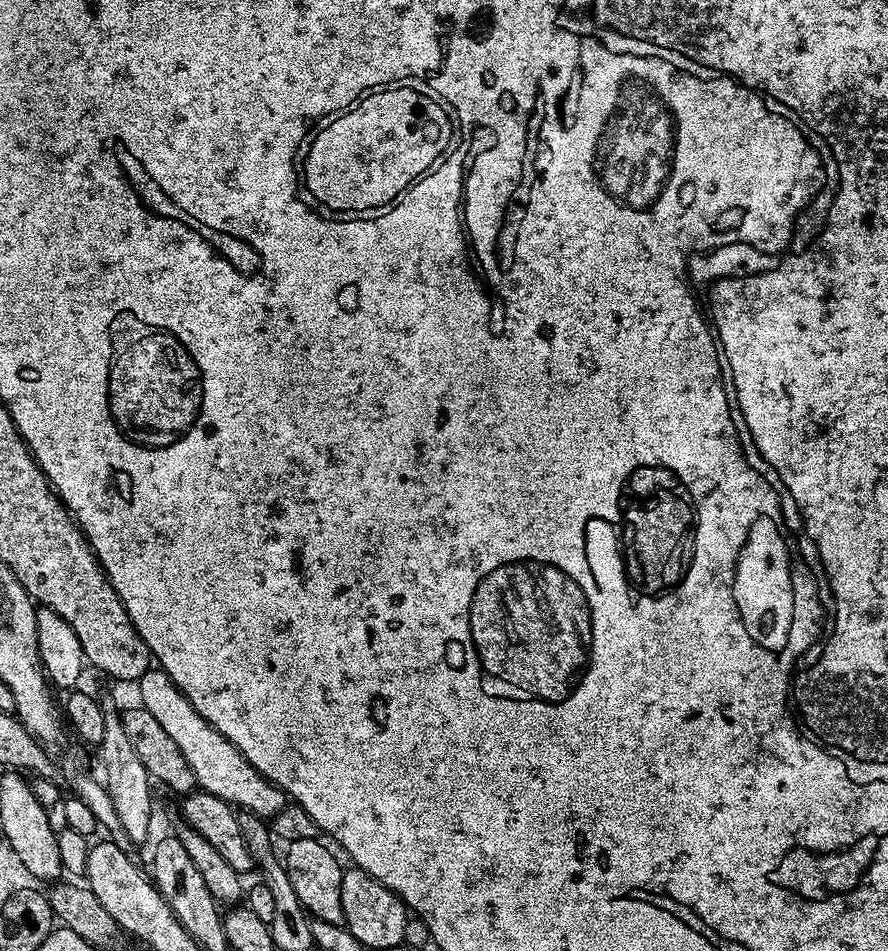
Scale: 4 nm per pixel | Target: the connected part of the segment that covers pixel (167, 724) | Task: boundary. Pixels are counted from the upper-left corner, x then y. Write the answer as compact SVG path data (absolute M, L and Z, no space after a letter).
M148 668L138 681L138 688L139 703L150 710L150 714L154 714L162 730L166 730L166 734L170 734L172 741L178 745L178 750L182 750L186 762L190 762L190 768L194 770L197 785L203 791L222 798L237 810L252 811L267 822L284 809L286 797L283 790L277 784L270 783L261 772L254 770L245 756L209 720L202 718L198 710L194 710L186 694L182 694L180 687L168 677L163 668Z

